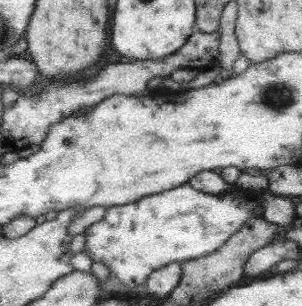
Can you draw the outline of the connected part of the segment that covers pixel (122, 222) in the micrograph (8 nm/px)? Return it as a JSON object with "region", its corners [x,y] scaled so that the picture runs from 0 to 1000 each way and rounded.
{"region":[[[613,598],[421,670],[358,676],[338,719],[278,755],[278,820],[308,856],[351,863],[397,928],[421,941],[457,935],[543,866],[679,840],[709,824],[825,712],[861,709],[864,673],[844,627],[785,621],[795,637],[775,634],[762,611],[742,637],[715,641],[642,621]]]}

